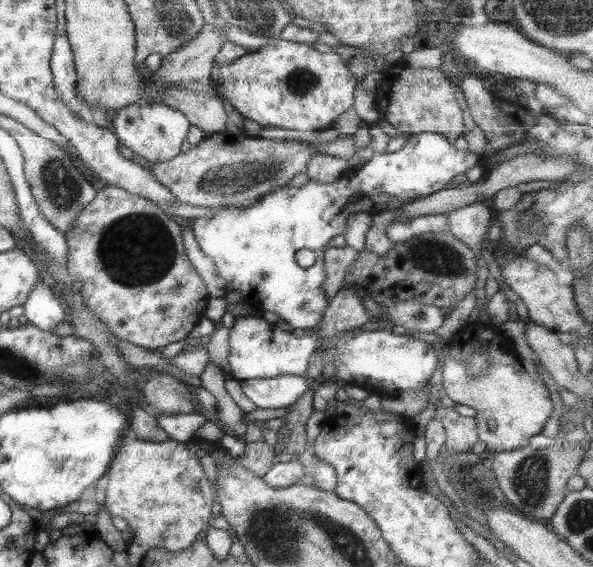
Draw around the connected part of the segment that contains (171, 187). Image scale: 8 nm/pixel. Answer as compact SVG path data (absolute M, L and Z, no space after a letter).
M227 131L205 135L201 141L165 162L155 163L148 172L161 182L177 204L199 208L246 207L263 195L284 187L297 173L305 173L313 155L323 154L304 141L271 140L257 136L231 135Z

